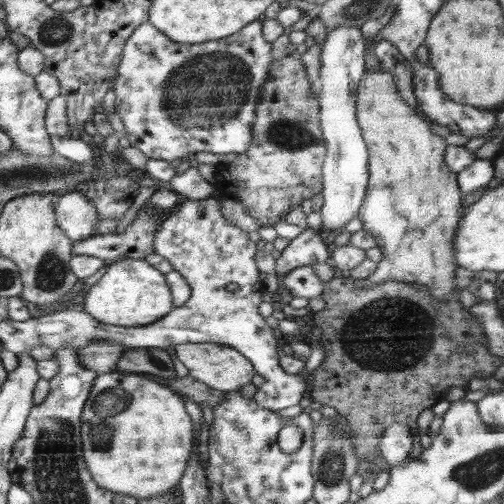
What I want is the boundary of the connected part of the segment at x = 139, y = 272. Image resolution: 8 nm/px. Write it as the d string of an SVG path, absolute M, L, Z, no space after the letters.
M124 259L112 263L107 273L83 297L84 310L101 322L124 327L140 327L161 321L175 310L173 287L170 286L167 274L158 267L152 266L148 259Z

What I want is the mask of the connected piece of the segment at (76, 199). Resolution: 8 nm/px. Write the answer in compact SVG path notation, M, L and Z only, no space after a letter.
M84 191L61 195L58 201L58 224L74 241L96 235L95 228L100 218L98 206L94 206Z

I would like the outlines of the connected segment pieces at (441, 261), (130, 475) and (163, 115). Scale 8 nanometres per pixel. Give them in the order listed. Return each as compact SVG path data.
M382 65L376 70L364 71L358 85L355 116L368 147L369 168L366 194L357 216L362 228L376 238L383 258L370 276L354 281L354 286L368 290L382 282L398 281L426 285L432 297L438 299L450 296L454 292L454 237L457 236L456 224L460 220L462 192L457 174L445 162L446 140L436 136L430 122L424 116L418 116L402 99L397 86L394 86L394 74L384 70Z
M118 370L102 375L83 415L83 444L90 472L100 486L115 493L136 496L140 501L172 491L181 484L190 466L190 456L194 454L194 420L190 420L192 416L186 410L186 396L182 398L172 388L138 376L138 373Z
M148 21L146 24L140 26L140 28L137 29L137 32L133 34L133 37L130 38L129 44L126 45L125 50L125 57L122 61L121 66L121 74L118 77L118 82L115 88L115 92L117 95L116 103L117 103L117 114L123 119L126 125L126 136L130 140L131 144L135 146L136 148L139 148L142 152L144 152L148 157L151 159L162 159L162 160L169 160L169 161L185 161L188 157L194 156L197 152L212 152L214 154L232 154L232 152L246 152L246 150L250 149L250 146L253 144L253 125L254 125L254 119L257 117L257 106L258 106L258 94L260 94L260 86L263 86L266 82L266 78L269 78L270 70L268 70L268 66L271 66L270 62L272 62L272 44L270 44L270 41L265 38L265 36L262 36L262 22L250 22L249 25L246 25L244 29L240 30L238 33L231 35L230 37L222 38L222 40L216 40L216 41L208 41L208 42L202 42L200 44L186 44L184 42L176 42L175 40L172 40L168 34L165 32L162 32L160 28L157 26L154 26L154 24L151 23L151 21Z

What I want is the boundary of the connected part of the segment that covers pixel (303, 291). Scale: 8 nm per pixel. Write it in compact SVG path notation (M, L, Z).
M310 265L298 266L290 273L286 273L280 281L280 288L288 288L294 297L304 297L310 300L320 297L325 283L318 278Z

